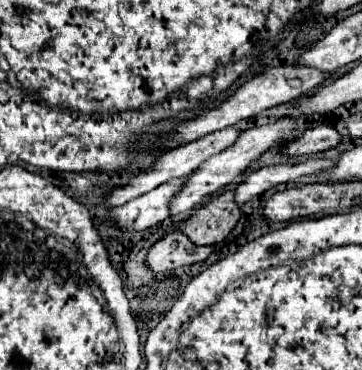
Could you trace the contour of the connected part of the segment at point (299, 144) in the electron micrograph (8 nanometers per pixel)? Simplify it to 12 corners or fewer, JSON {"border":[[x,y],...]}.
{"border":[[319,124],[289,142],[289,156],[317,154],[341,144],[333,126]]}

